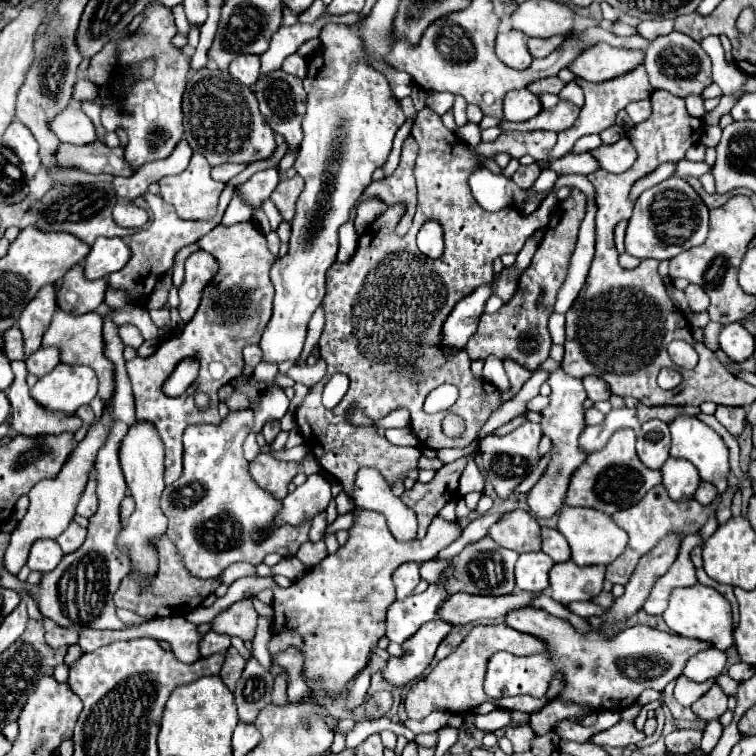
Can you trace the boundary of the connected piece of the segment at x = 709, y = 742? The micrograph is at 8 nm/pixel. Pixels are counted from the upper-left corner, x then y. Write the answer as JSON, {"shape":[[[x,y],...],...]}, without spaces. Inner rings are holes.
{"shape":[[[716,720],[716,722],[708,722],[706,728],[704,728],[704,734],[702,734],[702,752],[704,754],[710,754],[714,750],[714,746],[718,744],[720,736],[722,736],[722,724]]]}

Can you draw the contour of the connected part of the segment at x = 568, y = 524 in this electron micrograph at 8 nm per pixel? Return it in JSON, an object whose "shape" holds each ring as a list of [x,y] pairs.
{"shape":[[[564,506],[562,512],[560,512],[558,530],[566,536],[570,548],[572,548],[572,560],[578,566],[594,566],[594,564],[608,566],[624,552],[624,548],[628,544],[628,534],[624,530],[620,530],[610,520],[608,514],[604,514],[600,510],[594,510],[594,508]]]}

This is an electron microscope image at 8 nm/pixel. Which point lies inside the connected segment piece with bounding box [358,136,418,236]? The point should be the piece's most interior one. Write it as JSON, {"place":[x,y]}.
{"place":[399,189]}

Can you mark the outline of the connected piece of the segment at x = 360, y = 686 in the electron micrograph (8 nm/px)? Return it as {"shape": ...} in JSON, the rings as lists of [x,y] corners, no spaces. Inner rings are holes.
{"shape":[[[372,660],[368,662],[368,666],[354,678],[354,684],[350,688],[350,694],[348,694],[348,700],[346,700],[346,706],[348,708],[356,708],[362,700],[364,700],[364,694],[368,690],[368,682],[370,682],[370,676],[372,676]]]}

